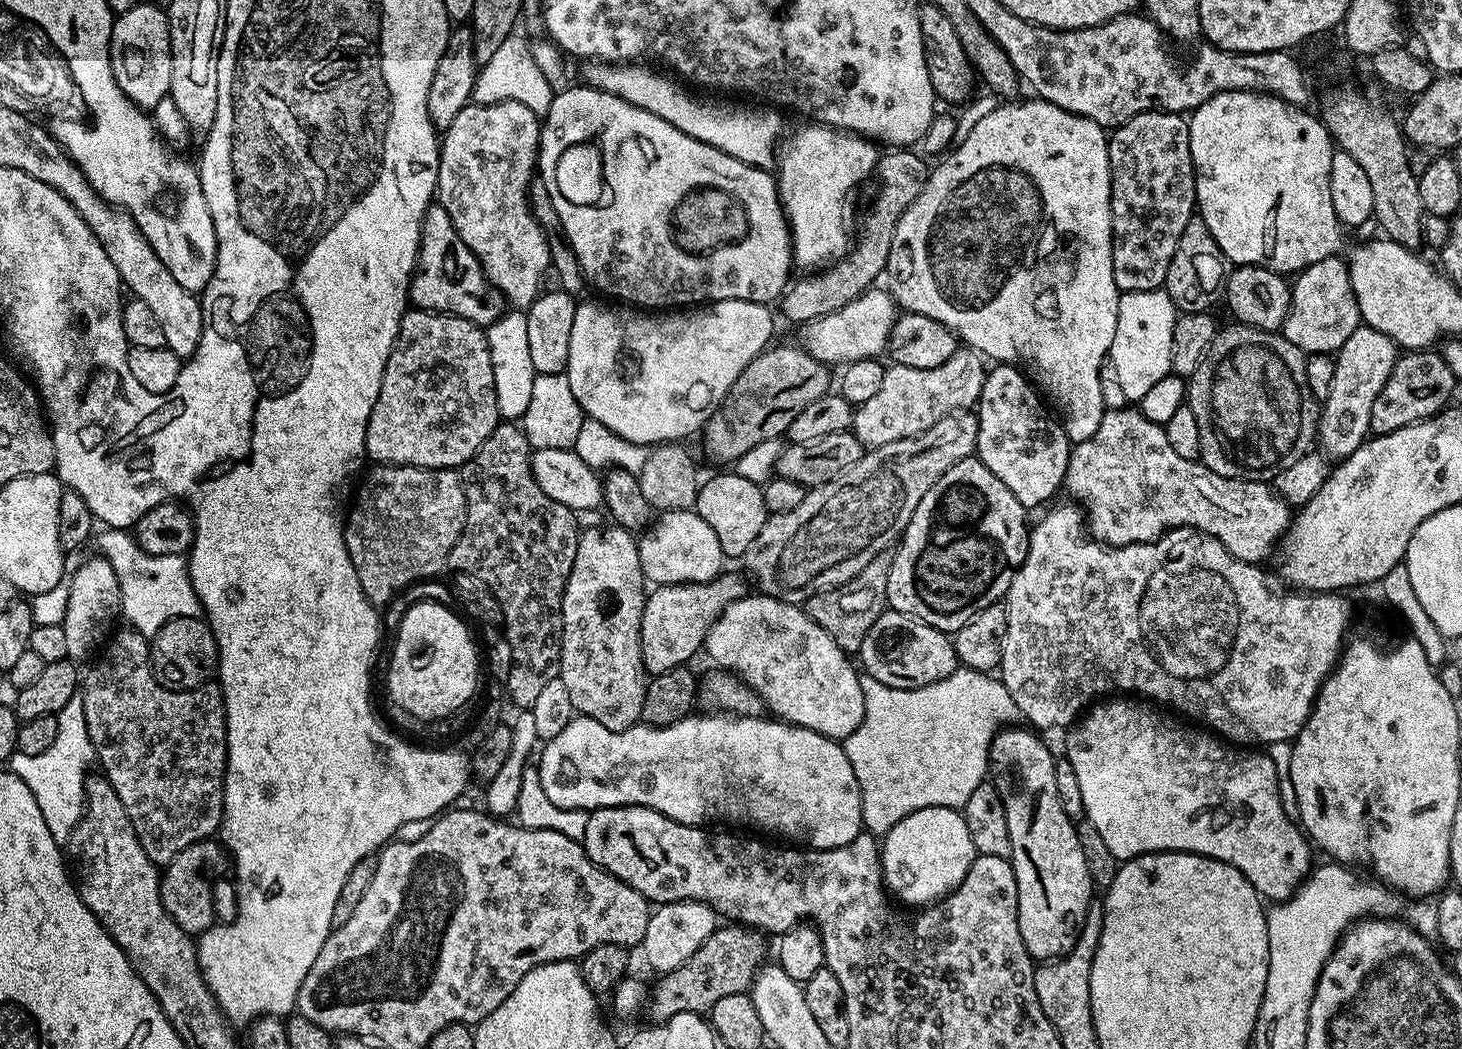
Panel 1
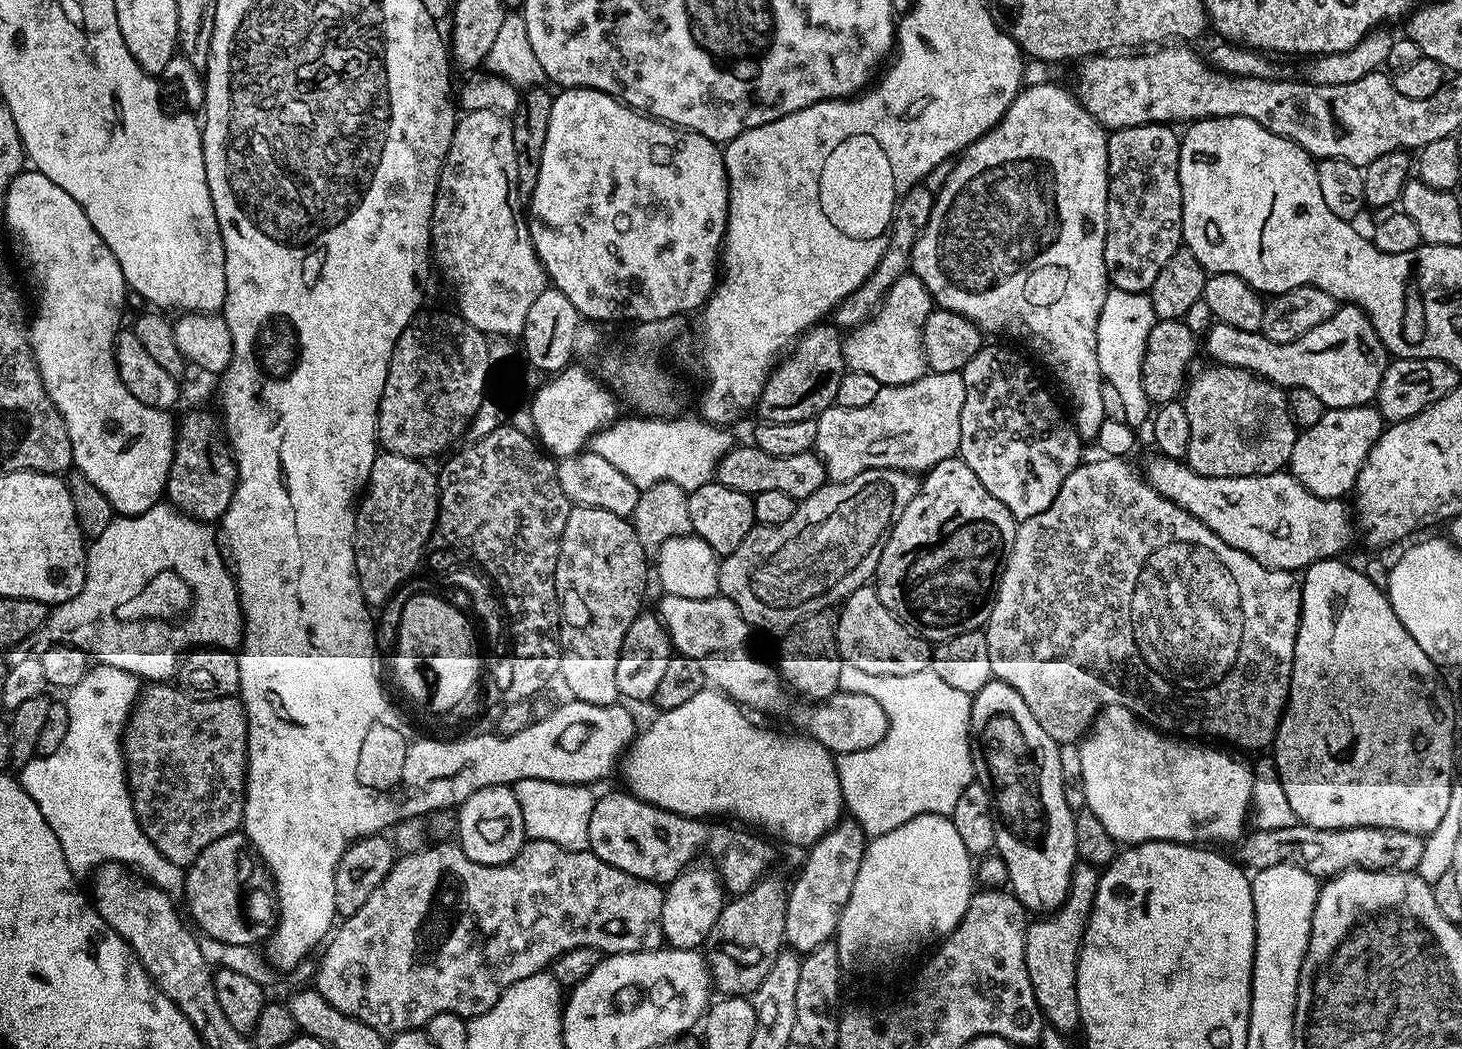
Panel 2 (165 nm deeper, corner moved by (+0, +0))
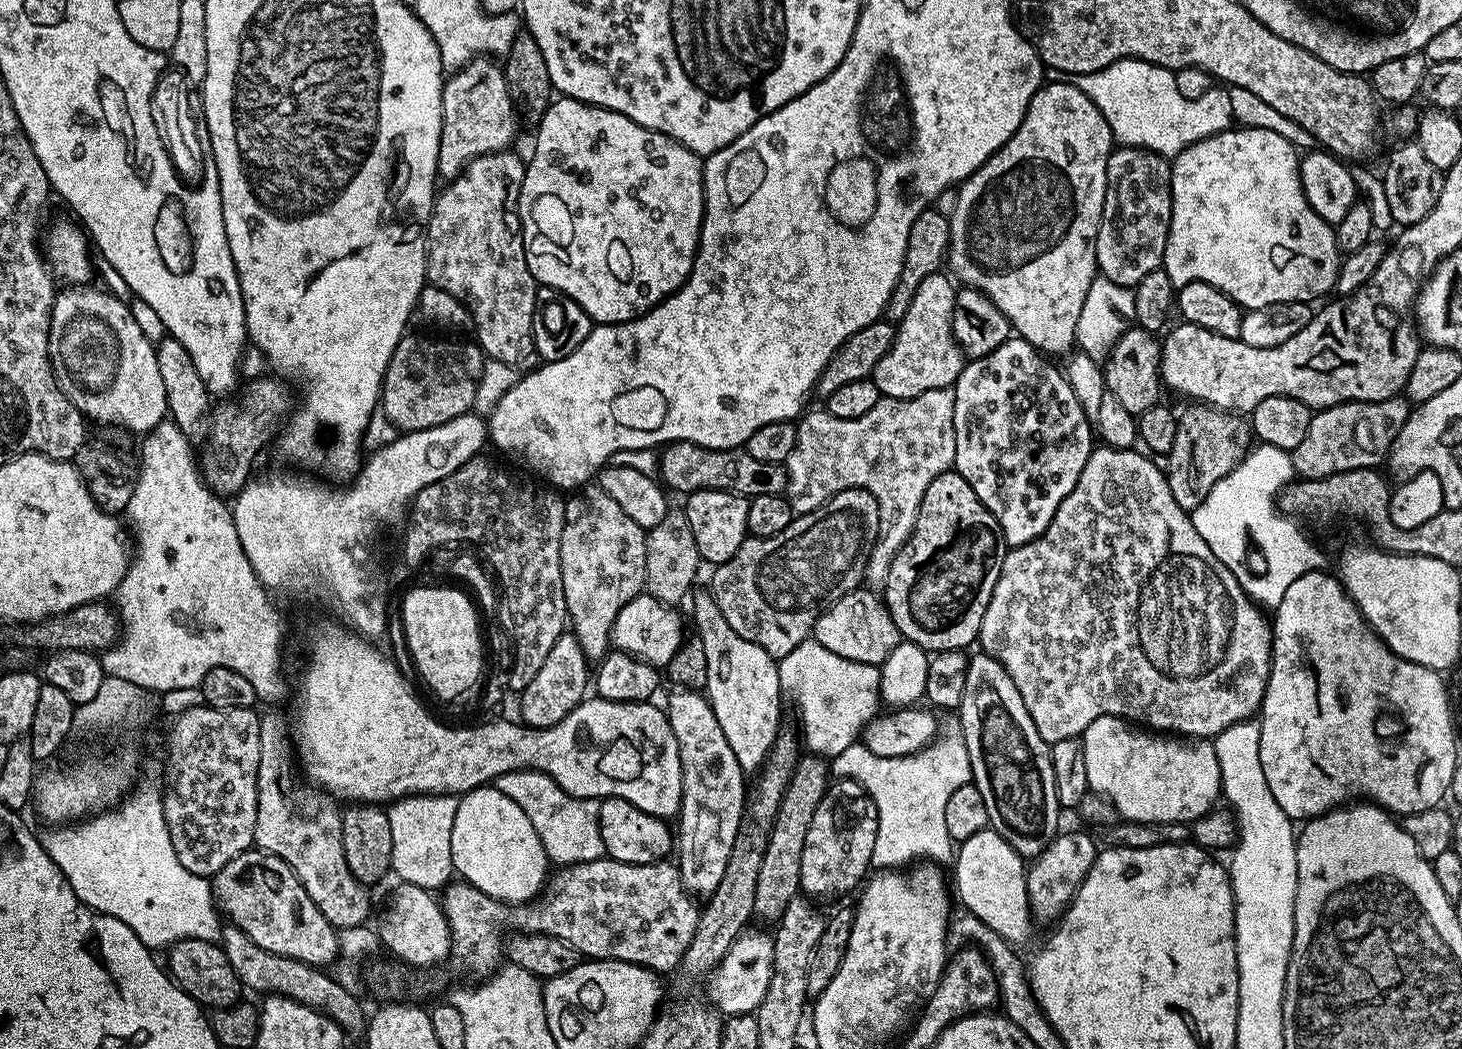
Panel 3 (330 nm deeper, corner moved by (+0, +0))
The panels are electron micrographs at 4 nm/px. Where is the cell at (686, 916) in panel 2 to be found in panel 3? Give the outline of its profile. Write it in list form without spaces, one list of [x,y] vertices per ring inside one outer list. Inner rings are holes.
[[[673,687],[671,691],[668,704],[666,703],[666,715],[670,730],[674,730],[674,738],[678,742],[682,766],[682,802],[678,813],[680,825],[675,825],[674,828],[674,848],[677,853],[680,851],[678,867],[684,891],[696,898],[707,898],[714,890],[718,890],[718,882],[722,882],[722,874],[726,874],[730,850],[734,850],[740,822],[746,816],[746,773],[742,770],[738,758],[734,758],[734,750],[730,750],[730,742],[726,742],[722,726],[718,726],[718,718],[714,718],[712,703],[707,695],[695,688]]]

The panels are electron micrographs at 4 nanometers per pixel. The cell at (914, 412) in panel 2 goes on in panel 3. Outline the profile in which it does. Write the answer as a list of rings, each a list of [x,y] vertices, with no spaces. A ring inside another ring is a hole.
[[[952,388],[926,390],[926,394],[918,394],[905,400],[881,398],[874,406],[874,410],[862,414],[862,418],[834,418],[827,410],[810,412],[796,424],[794,450],[790,450],[786,461],[788,474],[786,495],[790,506],[793,513],[803,514],[813,512],[815,508],[823,508],[831,496],[851,488],[861,488],[874,494],[880,515],[880,535],[876,538],[872,553],[868,555],[866,580],[869,585],[876,584],[872,586],[883,585],[884,579],[890,574],[893,558],[916,529],[922,494],[926,494],[930,482],[934,482],[938,474],[949,471],[955,465]]]

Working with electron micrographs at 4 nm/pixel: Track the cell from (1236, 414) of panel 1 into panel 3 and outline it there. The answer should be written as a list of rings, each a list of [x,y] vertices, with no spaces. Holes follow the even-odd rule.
[[[1199,402],[1188,407],[1192,408],[1184,413],[1181,411],[1176,421],[1178,434],[1174,434],[1174,446],[1166,457],[1166,475],[1174,502],[1191,514],[1206,494],[1210,494],[1212,487],[1238,466],[1240,459],[1249,452],[1254,437],[1249,421],[1243,415]]]

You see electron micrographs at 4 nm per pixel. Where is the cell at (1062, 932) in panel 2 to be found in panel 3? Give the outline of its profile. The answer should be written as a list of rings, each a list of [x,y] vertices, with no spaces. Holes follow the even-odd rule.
[[[1061,831],[1040,851],[1039,856],[1027,865],[1028,910],[1035,919],[1037,916],[1040,920],[1059,921],[1064,915],[1065,908],[1076,896],[1076,891],[1082,886],[1086,874],[1090,874],[1090,866],[1094,866],[1098,855],[1098,844],[1096,840],[1092,841],[1093,833],[1088,832]]]

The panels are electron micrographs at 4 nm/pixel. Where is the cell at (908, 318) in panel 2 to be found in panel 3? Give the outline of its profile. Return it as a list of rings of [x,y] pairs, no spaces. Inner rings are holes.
[[[943,271],[922,278],[906,314],[896,324],[896,337],[874,366],[870,379],[876,383],[881,397],[905,400],[926,390],[952,388],[964,369],[966,357],[952,333],[952,315],[956,301],[957,285],[951,275]]]

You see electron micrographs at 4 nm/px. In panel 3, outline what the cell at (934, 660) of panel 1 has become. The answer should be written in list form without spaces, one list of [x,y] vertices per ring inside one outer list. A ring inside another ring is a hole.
[[[861,586],[855,588],[850,594],[838,598],[838,602],[834,602],[818,617],[812,628],[812,636],[822,646],[826,646],[826,650],[830,650],[830,654],[838,654],[838,658],[846,658],[850,662],[862,662],[863,664],[879,666],[884,663],[886,658],[890,658],[890,650],[894,650],[894,646],[900,644],[902,637],[881,597],[877,593],[875,596],[874,593],[867,592],[867,590],[872,591]]]

